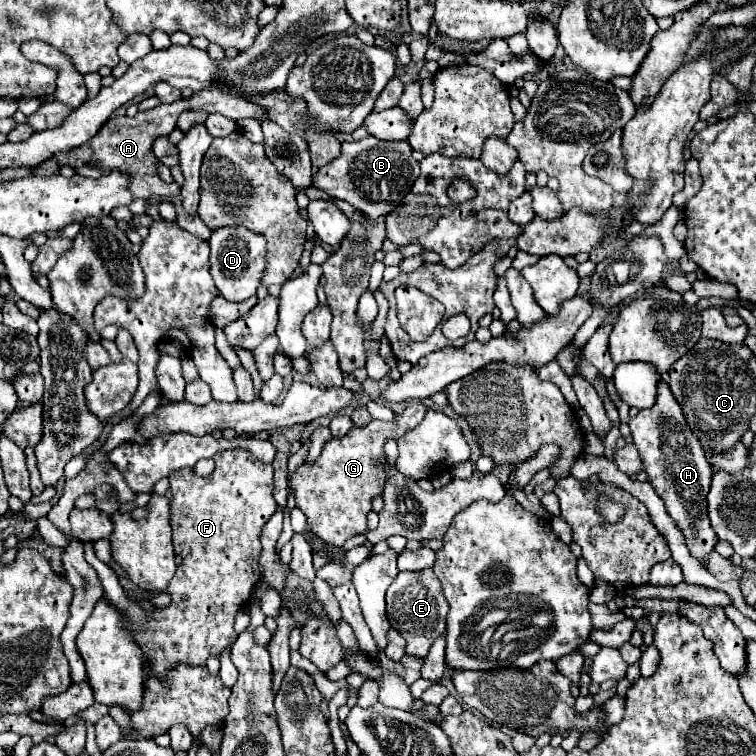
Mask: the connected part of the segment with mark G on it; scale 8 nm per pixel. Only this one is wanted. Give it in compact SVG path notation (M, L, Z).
M418 401L408 405L404 413L398 415L394 421L372 419L368 425L354 427L352 431L348 431L348 435L340 439L330 439L324 445L320 459L312 467L298 467L298 471L290 477L296 505L304 511L312 531L320 539L342 547L346 539L358 533L368 533L366 517L372 511L372 499L382 495L386 487L386 469L382 467L384 443L390 439L398 441L400 437L404 437L424 419L424 413L426 405Z

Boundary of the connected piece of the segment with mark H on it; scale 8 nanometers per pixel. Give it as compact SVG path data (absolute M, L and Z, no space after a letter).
M666 381L658 383L654 407L642 409L636 417L630 419L630 431L636 449L644 459L644 469L650 477L650 483L660 495L660 499L666 503L668 515L684 533L692 557L698 559L700 555L710 555L714 551L714 545L718 543L718 537L708 523L708 511L706 511L706 495L710 489L712 469L702 455L698 439L684 423L682 409L674 399L670 385Z

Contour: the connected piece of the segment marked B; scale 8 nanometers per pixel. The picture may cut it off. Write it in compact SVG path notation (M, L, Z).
M366 137L360 141L344 141L340 155L326 167L318 169L312 185L332 197L348 201L352 207L374 221L388 215L392 209L396 209L398 203L402 203L418 175L420 167L418 161L412 157L410 143Z

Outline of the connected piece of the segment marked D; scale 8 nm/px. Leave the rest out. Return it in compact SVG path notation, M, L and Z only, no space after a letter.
M220 227L212 231L210 239L210 273L220 295L228 301L244 301L252 297L262 281L266 269L266 237L246 227Z

